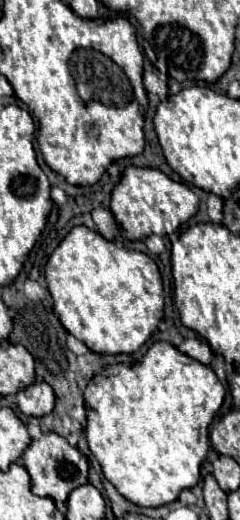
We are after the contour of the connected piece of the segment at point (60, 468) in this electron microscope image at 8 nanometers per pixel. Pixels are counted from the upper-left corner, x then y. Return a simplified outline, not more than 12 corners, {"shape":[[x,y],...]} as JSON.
{"shape":[[57,432],[23,452],[37,496],[67,502],[87,458]]}

